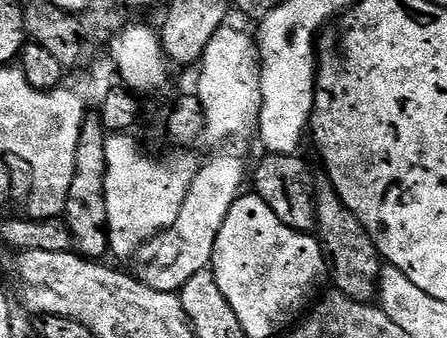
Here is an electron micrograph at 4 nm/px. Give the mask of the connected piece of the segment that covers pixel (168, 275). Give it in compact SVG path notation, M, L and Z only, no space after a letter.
M215 157L208 165L200 164L195 178L191 180L189 191L185 195L185 203L181 203L181 215L177 215L177 219L173 219L173 223L168 229L162 229L157 236L150 237L135 253L133 258L134 276L146 287L153 288L154 291L178 294L193 275L208 268L217 243L217 235L221 235L221 226L225 224L225 215L229 215L229 207L233 207L233 203L244 192L243 180L246 177L248 180L249 169L243 166L243 161L239 157Z

